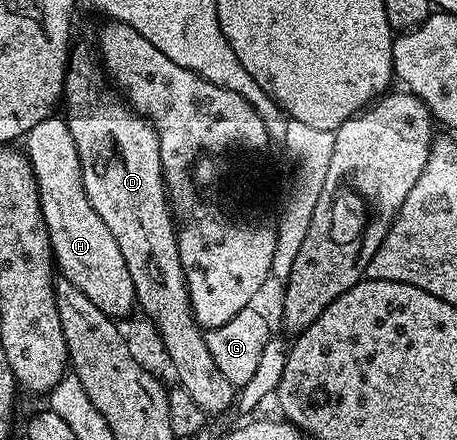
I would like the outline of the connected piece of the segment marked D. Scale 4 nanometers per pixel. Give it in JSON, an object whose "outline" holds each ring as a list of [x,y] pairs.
{"outline":[[[84,46],[77,50],[75,47],[64,74],[62,98],[66,106],[68,102],[68,110],[72,113],[67,123],[78,148],[86,196],[90,204],[94,204],[94,212],[102,216],[106,228],[110,228],[114,240],[118,240],[118,248],[122,248],[122,260],[126,260],[130,280],[134,280],[136,306],[145,310],[146,318],[160,333],[171,369],[176,369],[175,381],[194,396],[205,416],[231,411],[238,397],[238,387],[230,384],[218,364],[214,364],[214,356],[210,356],[210,348],[204,339],[205,331],[192,315],[188,285],[178,252],[178,226],[164,185],[156,129],[123,97],[100,90],[100,78],[102,74],[93,51],[91,54]]]}

